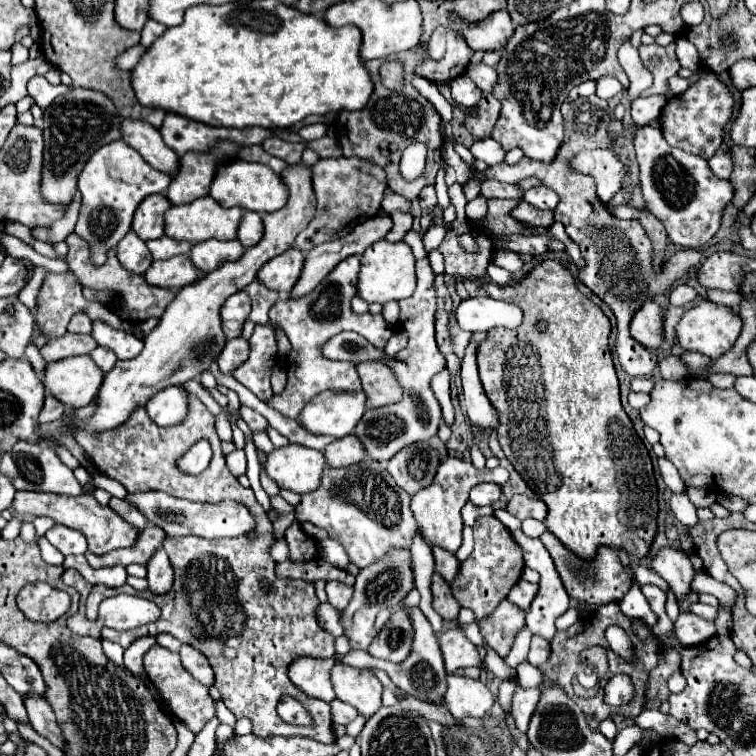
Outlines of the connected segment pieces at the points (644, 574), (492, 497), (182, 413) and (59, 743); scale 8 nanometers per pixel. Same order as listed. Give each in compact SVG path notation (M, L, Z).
M630 563L630 567L634 569L634 573L636 573L636 577L638 577L640 583L656 583L660 589L664 589L664 591L668 589L666 581L660 575L656 575L650 567L642 567L640 563Z
M478 483L470 489L470 503L476 507L492 505L500 499L500 493L502 493L502 489L494 483Z
M166 387L146 401L150 419L160 427L170 427L186 417L186 391L182 387Z
M26 693L26 695L24 695L24 707L26 707L26 711L28 711L30 725L34 727L34 731L40 733L42 737L50 739L52 745L56 745L58 749L62 749L62 747L64 747L62 733L60 733L60 729L58 729L54 711L50 709L48 701L46 701L42 695Z

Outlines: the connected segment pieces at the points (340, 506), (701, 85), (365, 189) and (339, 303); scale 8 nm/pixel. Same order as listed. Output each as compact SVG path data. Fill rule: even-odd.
M368 457L342 469L326 467L318 491L302 495L296 519L322 527L330 539L342 543L350 561L358 567L380 561L390 549L410 549L418 529L410 513L410 495L396 485L382 463Z
M702 71L696 85L692 85L682 95L668 99L660 115L662 133L672 147L678 147L694 155L700 155L704 159L710 159L722 143L724 127L732 117L732 107L734 107L734 99L728 87L718 77L714 77L714 73Z
M356 157L318 159L318 163L312 167L316 213L310 225L296 237L296 247L300 251L310 251L320 243L344 237L354 229L354 225L374 217L380 211L382 193L386 187L386 175L376 165L366 165L366 161L358 161Z
M350 255L346 261L340 261L314 289L314 293L300 297L300 301L276 301L270 309L270 323L280 327L292 343L292 353L288 355L288 383L284 393L274 395L268 405L278 409L290 419L298 419L302 407L322 391L362 391L356 365L348 361L330 361L322 355L322 345L340 331L358 331L374 347L384 347L392 337L392 327L384 321L382 315L356 315L350 309L352 295L356 295L354 281L358 279L360 257Z

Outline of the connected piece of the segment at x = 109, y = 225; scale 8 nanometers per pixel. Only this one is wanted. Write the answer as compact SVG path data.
M114 141L98 149L84 165L78 177L78 189L82 193L80 217L74 233L78 233L90 245L90 259L102 265L108 259L108 251L130 231L132 215L140 201L152 193L164 193L172 181L170 173L162 173L146 165L142 157L124 141Z

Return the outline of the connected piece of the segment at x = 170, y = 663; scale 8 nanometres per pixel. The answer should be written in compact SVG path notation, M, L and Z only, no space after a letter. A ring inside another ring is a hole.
M160 645L150 647L142 661L144 661L144 671L146 671L148 679L154 683L154 687L160 693L160 697L168 705L168 709L186 727L190 727L192 733L200 733L204 726L215 717L216 712L214 700L210 696L208 688L200 682L194 681L194 677L190 673L186 673L186 669L180 663L178 653L170 653L168 649L164 649Z

